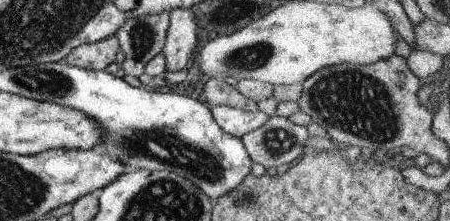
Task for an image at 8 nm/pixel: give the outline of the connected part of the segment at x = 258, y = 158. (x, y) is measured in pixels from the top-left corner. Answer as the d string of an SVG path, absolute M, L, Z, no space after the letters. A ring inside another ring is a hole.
M275 115L262 127L243 135L240 141L250 161L267 170L287 165L303 154L302 147L308 136L305 127Z

